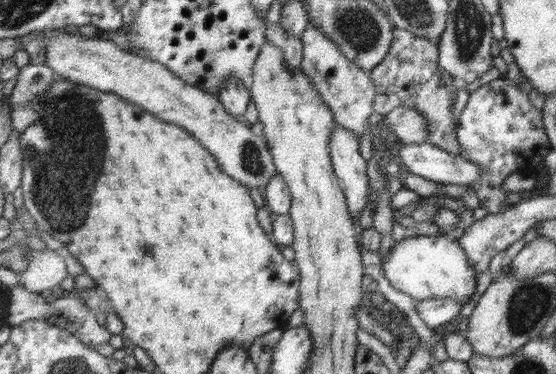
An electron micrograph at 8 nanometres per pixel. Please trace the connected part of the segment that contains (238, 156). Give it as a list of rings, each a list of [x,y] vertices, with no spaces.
[[[43,31],[39,36],[47,39],[45,65],[51,67],[59,77],[72,83],[95,87],[101,92],[115,94],[135,106],[141,106],[164,121],[185,127],[194,134],[203,146],[218,158],[219,166],[231,178],[247,188],[266,188],[279,172],[263,134],[251,132],[251,126],[238,119],[223,107],[217,96],[202,92],[178,78],[163,64],[121,50],[115,42],[85,38],[79,33],[65,34],[62,31]]]

